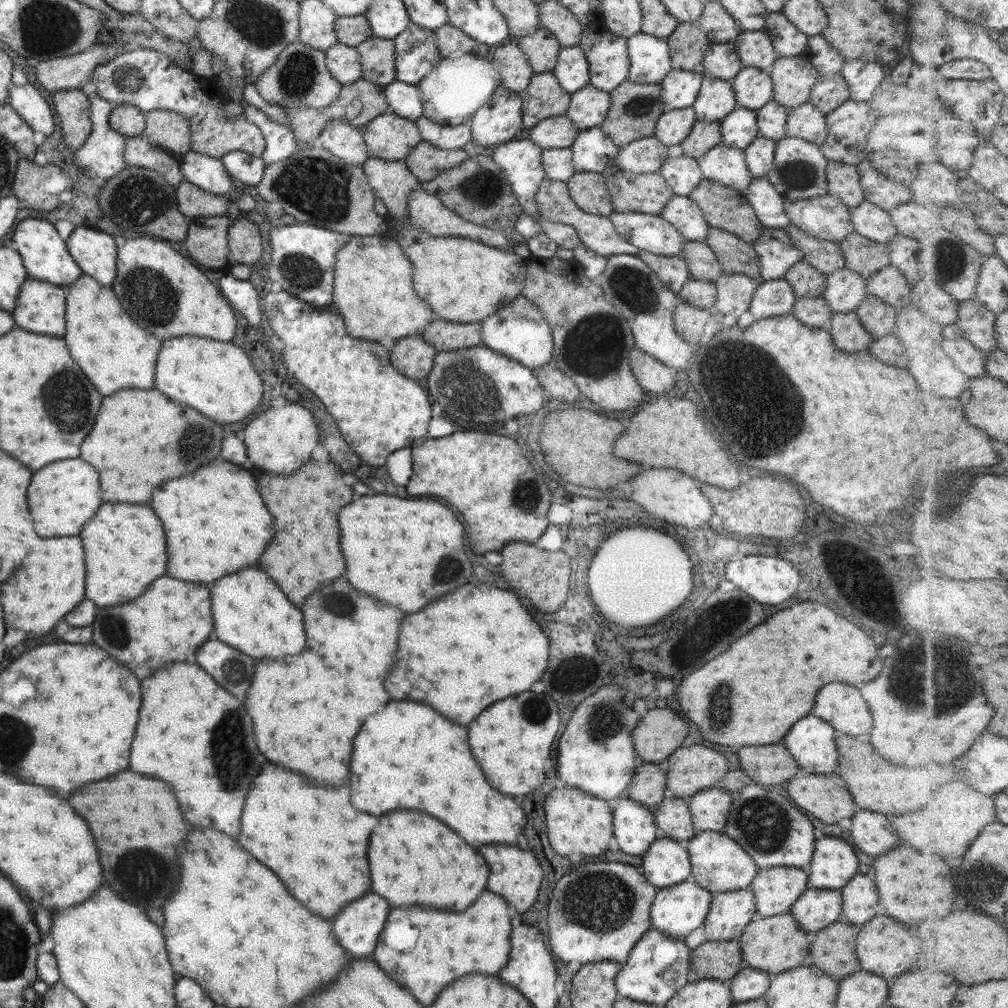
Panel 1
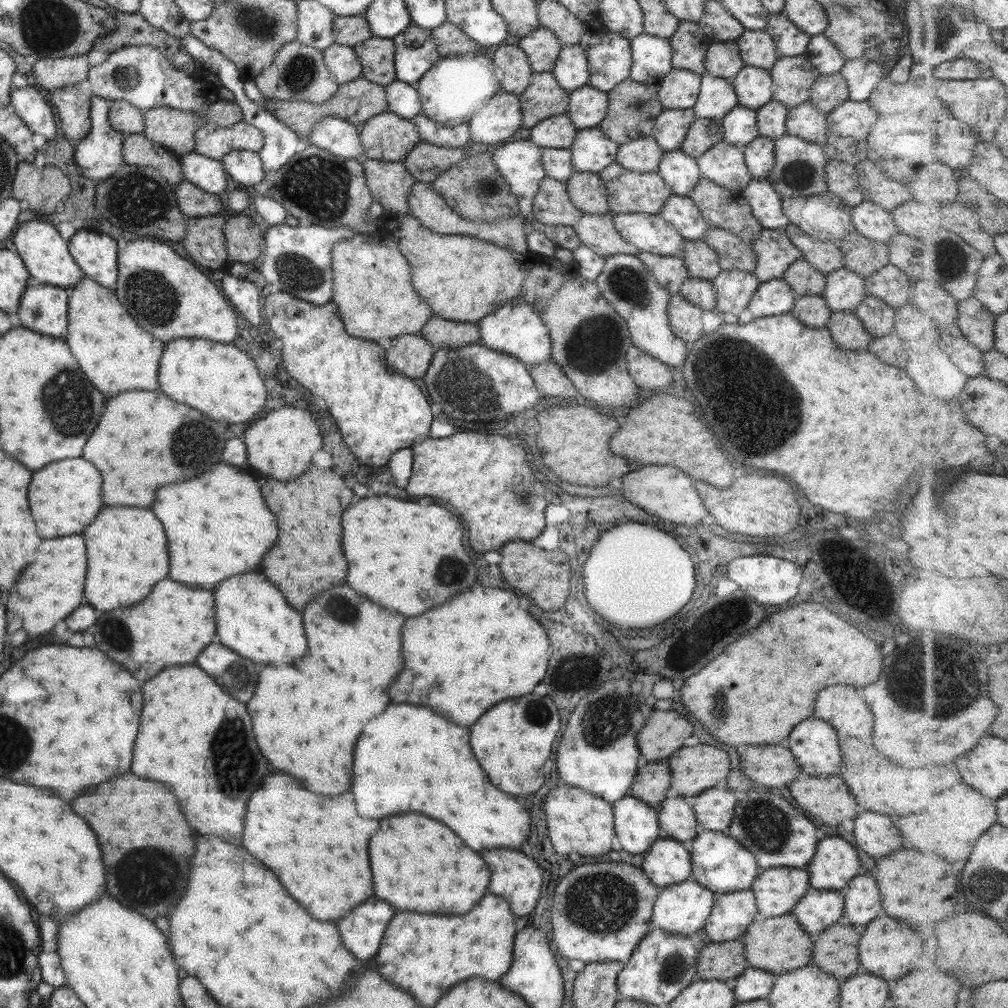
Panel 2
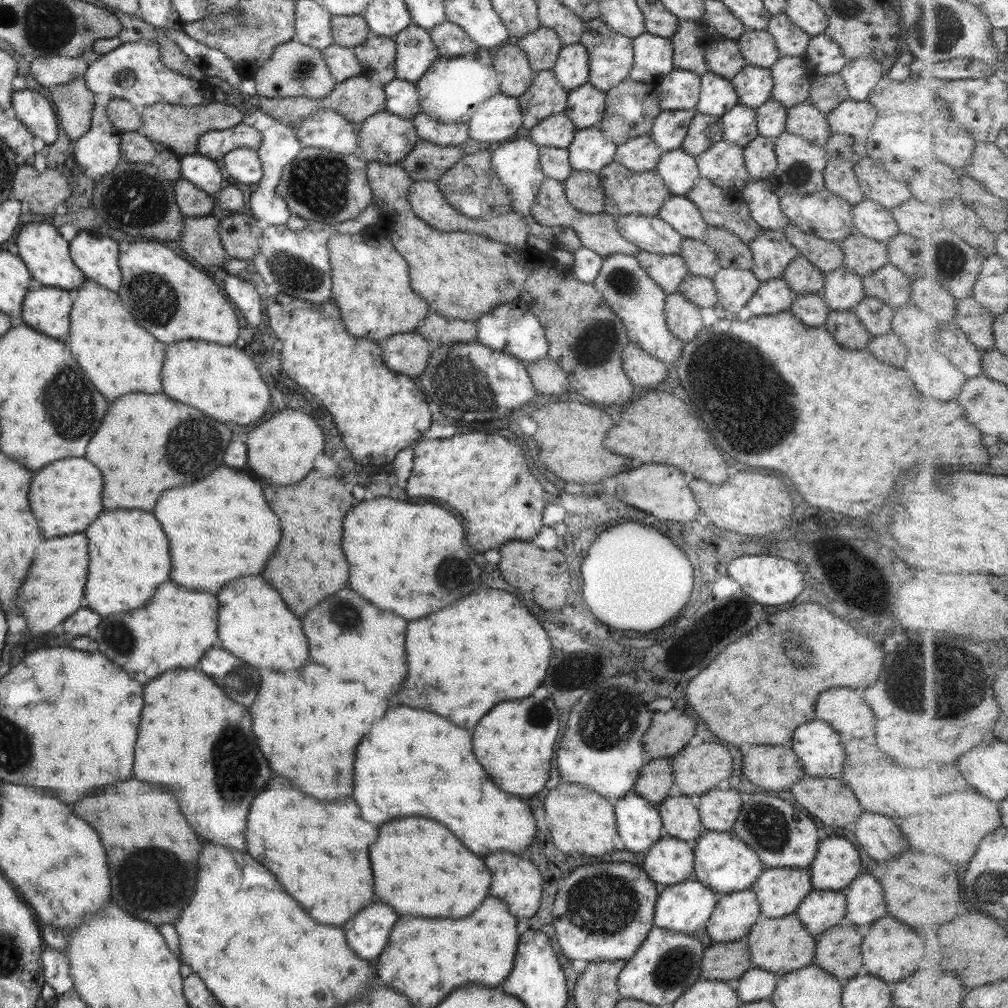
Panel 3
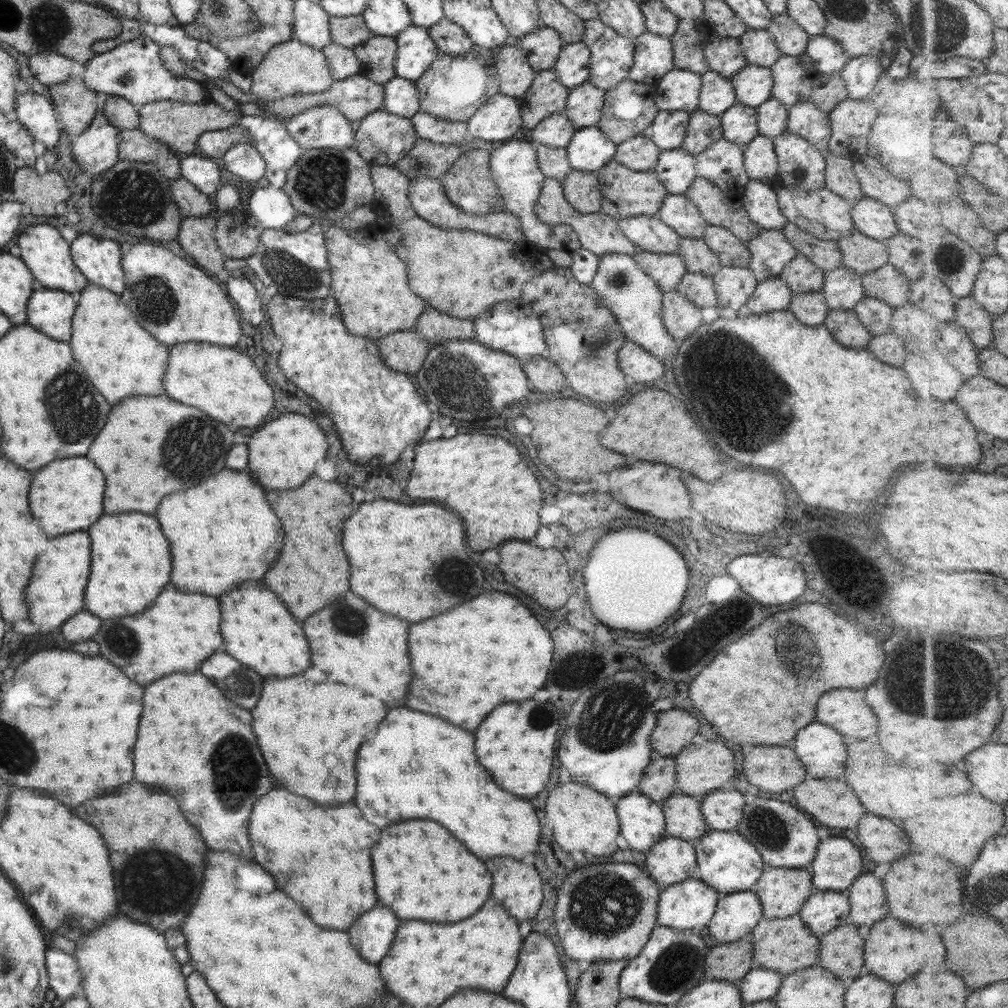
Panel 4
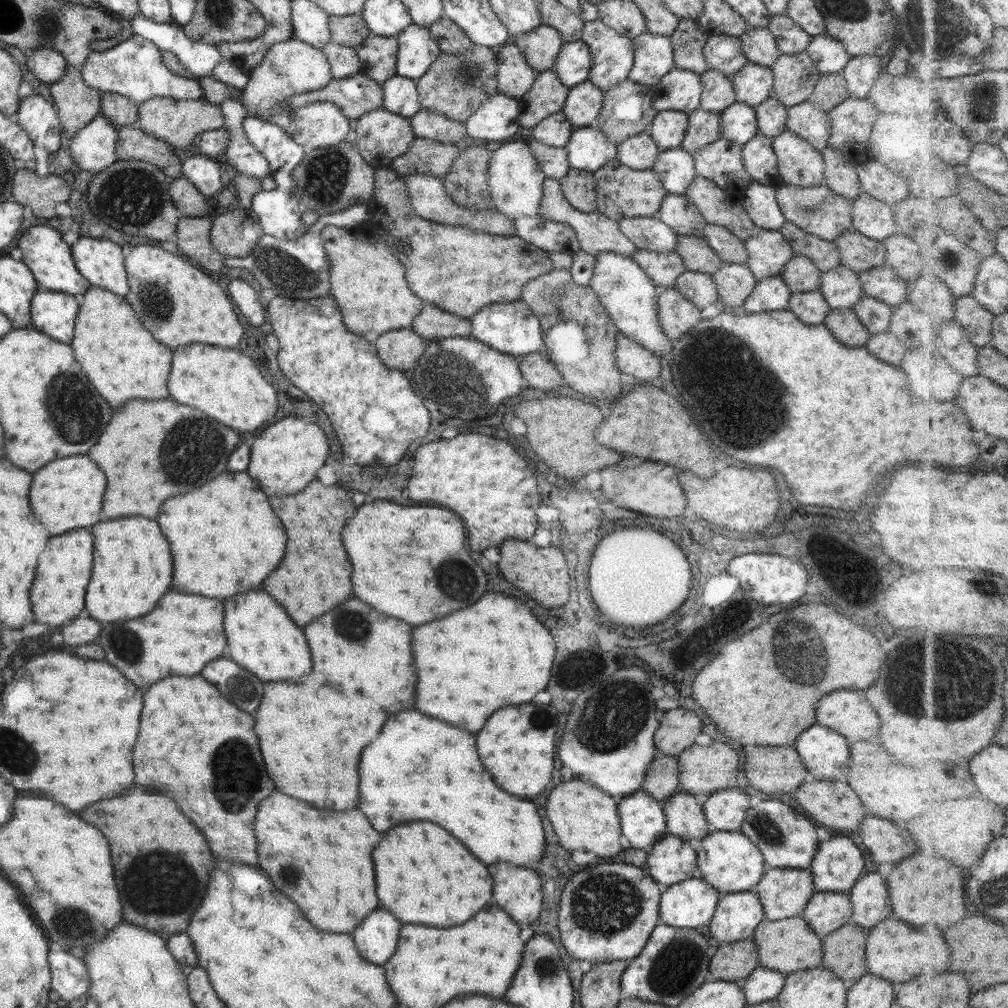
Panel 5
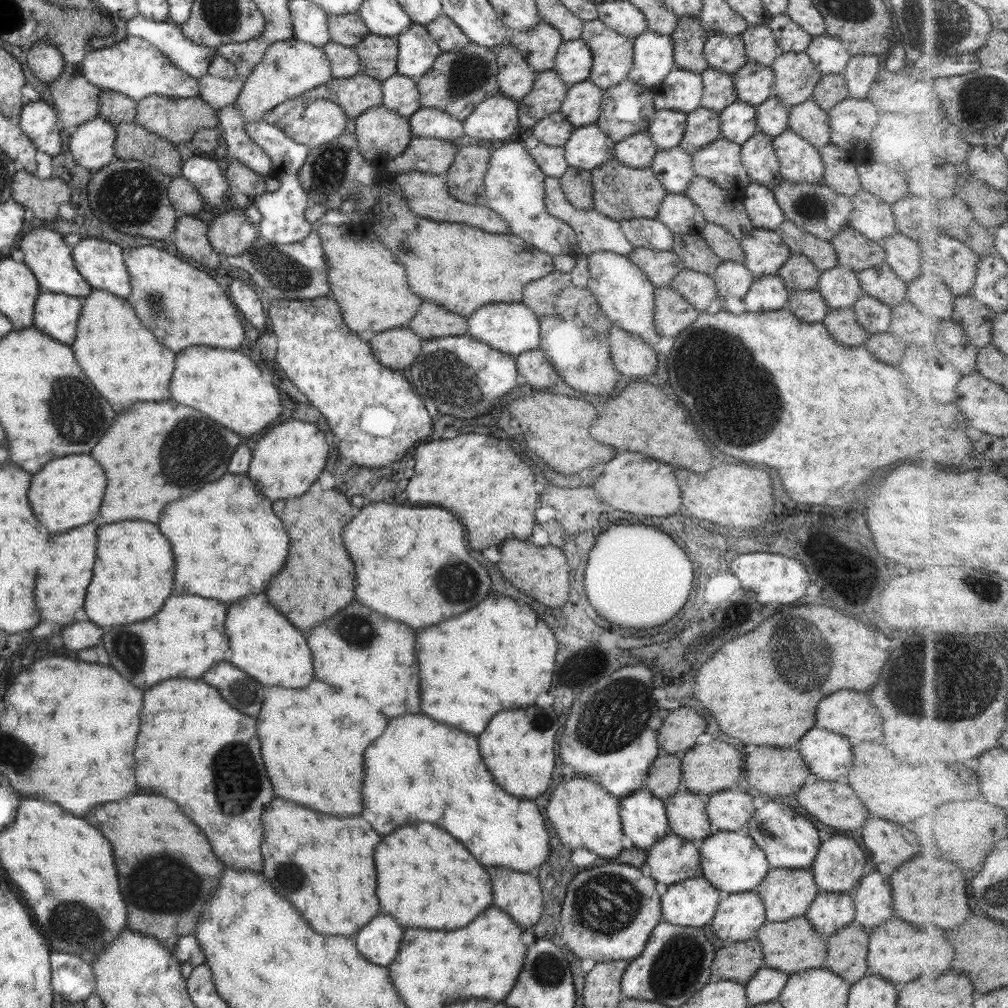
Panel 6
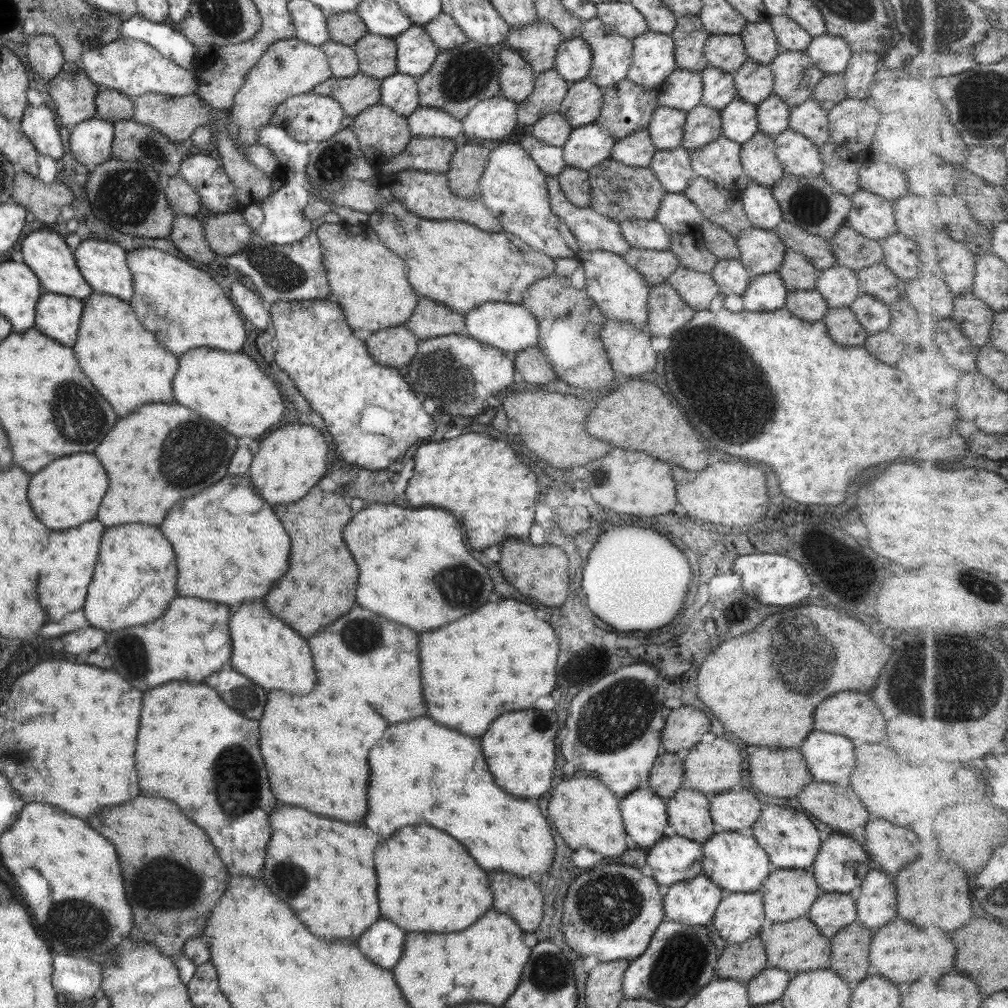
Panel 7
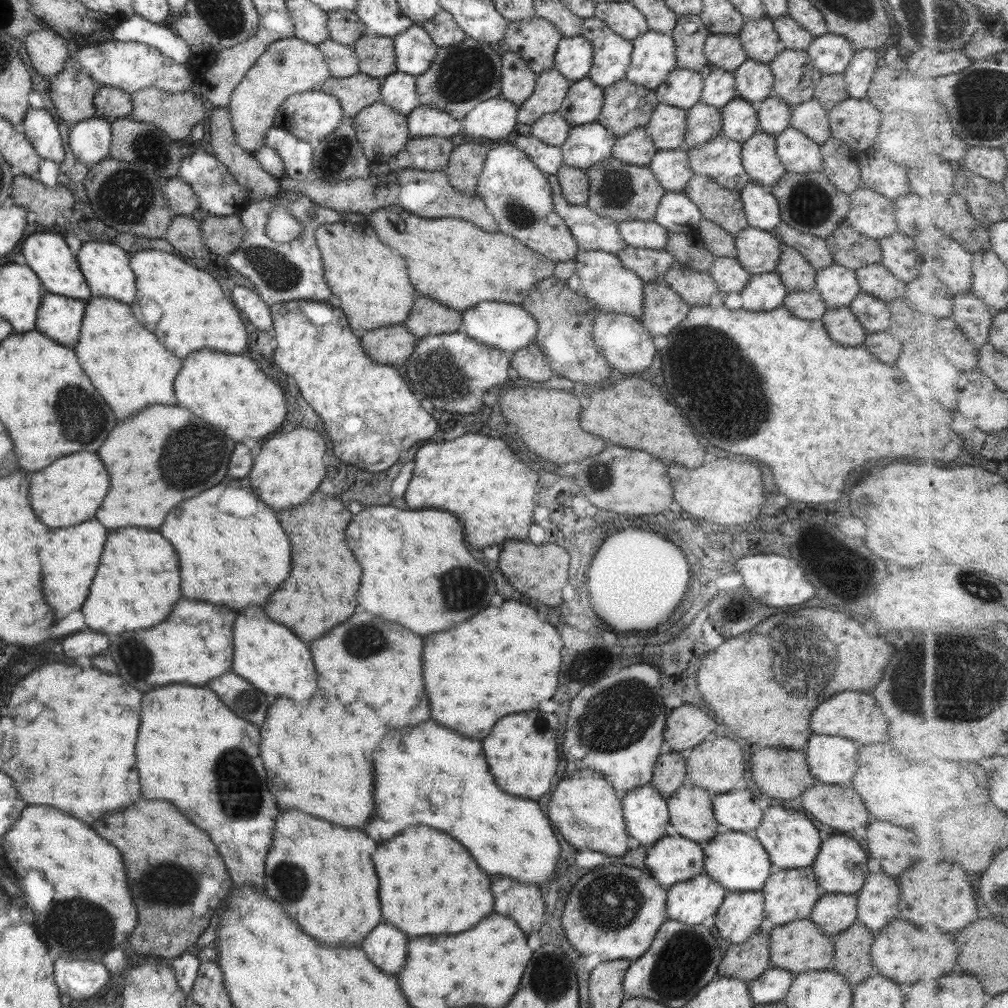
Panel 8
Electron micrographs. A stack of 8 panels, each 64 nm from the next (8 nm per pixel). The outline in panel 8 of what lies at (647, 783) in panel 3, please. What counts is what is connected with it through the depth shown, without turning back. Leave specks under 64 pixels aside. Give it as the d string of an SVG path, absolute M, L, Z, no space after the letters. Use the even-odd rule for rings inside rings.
M662 750L653 767L649 784L666 800L681 786L683 780L686 780L683 754Z

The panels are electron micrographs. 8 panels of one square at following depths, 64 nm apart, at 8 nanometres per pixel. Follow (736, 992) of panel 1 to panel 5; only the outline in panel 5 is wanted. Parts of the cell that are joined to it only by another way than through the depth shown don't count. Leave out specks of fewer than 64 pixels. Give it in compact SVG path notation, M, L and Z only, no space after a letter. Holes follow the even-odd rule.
M759 967L753 969L751 974L740 984L743 986L743 994L745 994L745 1002L747 1005L759 1004L763 1000L771 1000L779 994L781 986L783 986L784 973Z

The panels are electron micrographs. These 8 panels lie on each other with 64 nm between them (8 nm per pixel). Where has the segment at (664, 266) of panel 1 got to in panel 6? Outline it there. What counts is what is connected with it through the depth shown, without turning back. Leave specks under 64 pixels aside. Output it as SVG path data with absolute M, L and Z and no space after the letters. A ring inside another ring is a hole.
M634 247L627 258L646 274L655 288L669 286L673 277L684 269L684 262L672 250L655 251Z

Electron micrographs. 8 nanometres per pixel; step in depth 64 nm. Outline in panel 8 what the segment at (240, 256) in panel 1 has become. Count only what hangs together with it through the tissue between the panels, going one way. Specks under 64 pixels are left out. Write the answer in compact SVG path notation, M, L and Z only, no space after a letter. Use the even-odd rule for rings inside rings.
M207 215L200 221L204 245L209 252L227 256L233 252L244 237L244 228L237 215L216 217Z

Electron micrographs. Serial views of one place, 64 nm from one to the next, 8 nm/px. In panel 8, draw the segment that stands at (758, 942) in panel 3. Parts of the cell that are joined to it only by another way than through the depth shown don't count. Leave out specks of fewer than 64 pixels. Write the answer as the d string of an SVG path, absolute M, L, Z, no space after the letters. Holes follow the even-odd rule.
M795 920L782 925L775 925L768 933L768 955L770 968L788 970L794 975L797 972L830 969L833 958L832 939L826 937L814 922Z

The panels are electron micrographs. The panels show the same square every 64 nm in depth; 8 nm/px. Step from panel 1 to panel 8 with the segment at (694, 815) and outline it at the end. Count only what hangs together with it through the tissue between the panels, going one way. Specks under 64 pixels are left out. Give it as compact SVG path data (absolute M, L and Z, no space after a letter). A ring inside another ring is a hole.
M731 790L711 798L716 832L745 833L760 823L762 811L749 790Z

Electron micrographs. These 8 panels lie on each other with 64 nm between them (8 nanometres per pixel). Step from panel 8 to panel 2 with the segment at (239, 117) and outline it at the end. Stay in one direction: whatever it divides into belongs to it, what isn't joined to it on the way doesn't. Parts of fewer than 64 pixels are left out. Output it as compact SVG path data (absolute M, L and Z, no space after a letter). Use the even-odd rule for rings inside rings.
M296 40L283 44L275 53L271 64L257 74L253 81L261 96L271 101L323 104L335 95L338 88L338 84L325 66L322 51Z

